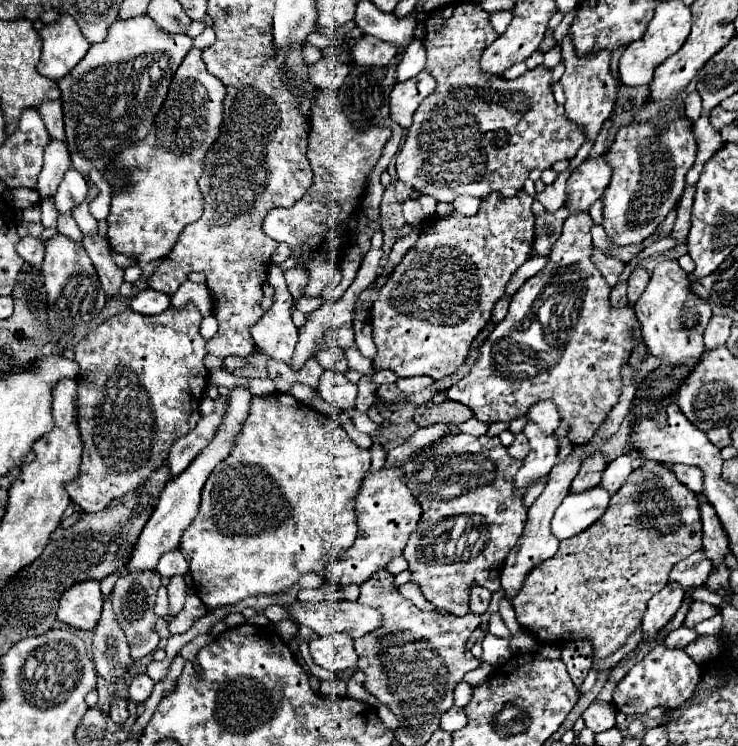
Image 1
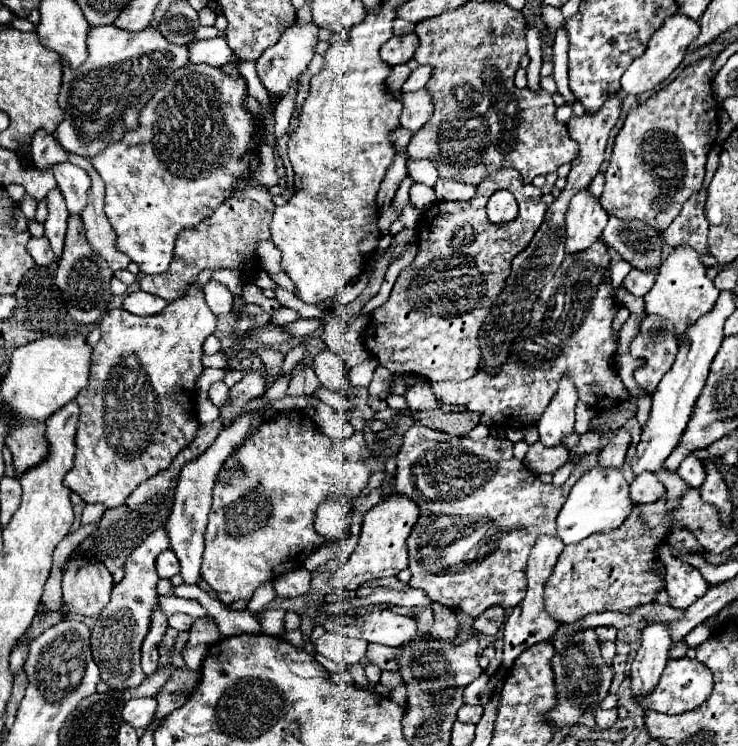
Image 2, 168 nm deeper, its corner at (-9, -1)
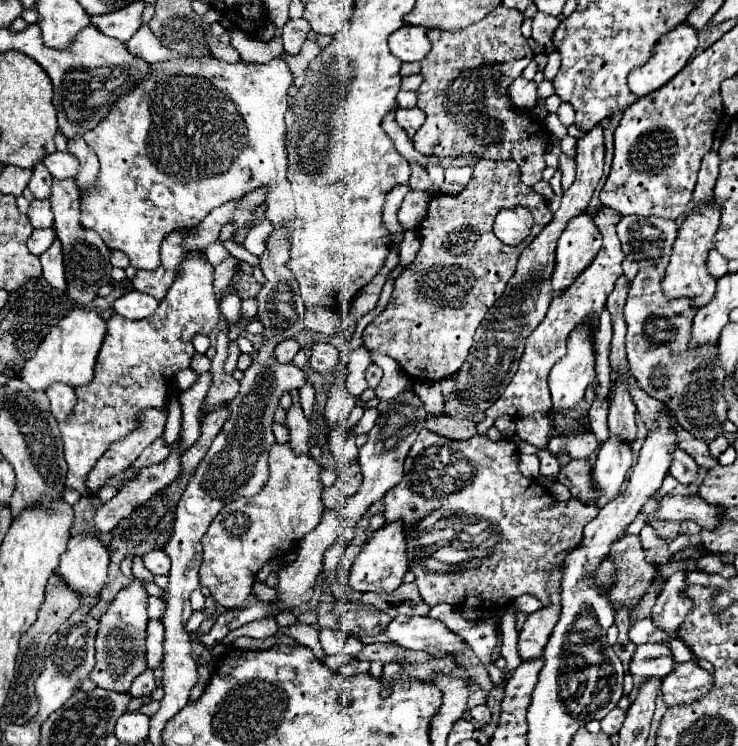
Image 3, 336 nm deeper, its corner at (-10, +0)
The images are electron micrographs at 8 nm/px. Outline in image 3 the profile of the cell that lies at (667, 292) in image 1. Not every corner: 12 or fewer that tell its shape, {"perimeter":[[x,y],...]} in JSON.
{"perimeter":[[696,207],[674,241],[660,283],[670,299],[710,303],[706,269],[718,207]]}

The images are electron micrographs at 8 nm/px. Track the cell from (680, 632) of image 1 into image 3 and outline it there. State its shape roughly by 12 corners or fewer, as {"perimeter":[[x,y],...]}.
{"perimeter":[[666,643],[640,645],[630,673],[666,677],[674,657]]}

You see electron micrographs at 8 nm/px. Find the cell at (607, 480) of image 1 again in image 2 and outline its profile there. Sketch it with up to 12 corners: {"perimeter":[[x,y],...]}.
{"perimeter":[[641,474],[631,484],[635,504],[651,504],[665,496],[655,474]]}

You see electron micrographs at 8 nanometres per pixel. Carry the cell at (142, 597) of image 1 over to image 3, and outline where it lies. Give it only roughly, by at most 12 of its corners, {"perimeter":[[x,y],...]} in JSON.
{"perimeter":[[154,671],[134,679],[130,695],[142,697],[156,687]]}

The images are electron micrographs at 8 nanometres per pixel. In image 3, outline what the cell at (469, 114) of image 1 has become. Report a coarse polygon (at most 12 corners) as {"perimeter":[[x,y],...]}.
{"perimeter":[[524,13],[426,29],[416,151],[512,159],[534,187],[550,133],[508,87]]}

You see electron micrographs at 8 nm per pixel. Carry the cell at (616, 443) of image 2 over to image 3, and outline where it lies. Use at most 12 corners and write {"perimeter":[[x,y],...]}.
{"perimeter":[[626,385],[612,387],[608,431],[624,443],[636,439],[636,407]]}

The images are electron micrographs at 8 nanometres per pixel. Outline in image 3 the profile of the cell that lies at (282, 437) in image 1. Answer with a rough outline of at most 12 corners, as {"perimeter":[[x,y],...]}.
{"perimeter":[[270,449],[254,497],[202,537],[200,579],[226,609],[322,517],[324,465]]}

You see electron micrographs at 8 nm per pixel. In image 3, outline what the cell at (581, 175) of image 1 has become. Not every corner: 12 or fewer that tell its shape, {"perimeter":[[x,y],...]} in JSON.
{"perimeter":[[588,211],[572,217],[556,247],[552,295],[602,247]]}

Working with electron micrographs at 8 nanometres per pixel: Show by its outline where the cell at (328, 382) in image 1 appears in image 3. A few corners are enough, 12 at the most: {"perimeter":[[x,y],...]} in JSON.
{"perimeter":[[316,343],[310,367],[320,373],[332,373],[338,363],[338,351],[330,343]]}

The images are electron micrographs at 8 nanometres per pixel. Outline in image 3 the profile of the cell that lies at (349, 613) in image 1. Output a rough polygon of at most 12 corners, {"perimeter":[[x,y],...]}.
{"perimeter":[[394,617],[384,635],[406,649],[458,655],[462,639],[430,617]]}

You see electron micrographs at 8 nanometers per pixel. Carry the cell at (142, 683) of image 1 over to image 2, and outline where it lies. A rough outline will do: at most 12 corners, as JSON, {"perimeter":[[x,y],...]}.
{"perimeter":[[133,698],[121,718],[131,728],[147,728],[157,708],[155,698]]}

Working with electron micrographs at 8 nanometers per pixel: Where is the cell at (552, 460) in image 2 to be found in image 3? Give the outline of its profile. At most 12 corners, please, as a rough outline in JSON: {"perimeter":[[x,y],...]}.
{"perimeter":[[572,459],[558,481],[580,501],[590,499],[590,463]]}

